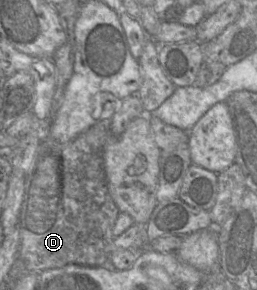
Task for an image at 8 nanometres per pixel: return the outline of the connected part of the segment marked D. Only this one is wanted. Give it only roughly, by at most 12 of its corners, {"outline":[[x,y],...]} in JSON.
{"outline":[[109,122],[47,134],[25,176],[27,272],[108,265]]}

